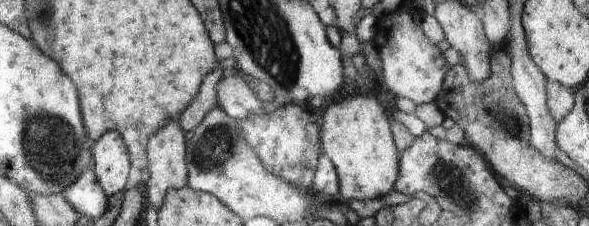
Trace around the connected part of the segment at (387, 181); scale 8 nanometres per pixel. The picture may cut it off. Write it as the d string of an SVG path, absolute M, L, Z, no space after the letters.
M345 87L340 101L333 102L324 112L320 133L322 151L335 167L339 195L343 199L379 199L394 189L395 181L399 177L399 153L391 133L389 117L385 115L385 109L374 95L366 96L358 93L356 87Z

